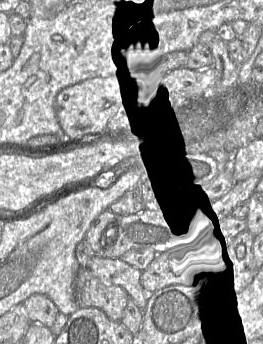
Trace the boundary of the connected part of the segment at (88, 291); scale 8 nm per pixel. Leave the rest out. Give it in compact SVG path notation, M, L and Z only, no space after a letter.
M80 268L75 280L75 299L79 308L99 308L110 320L120 322L129 295L120 286L102 282L89 268Z

